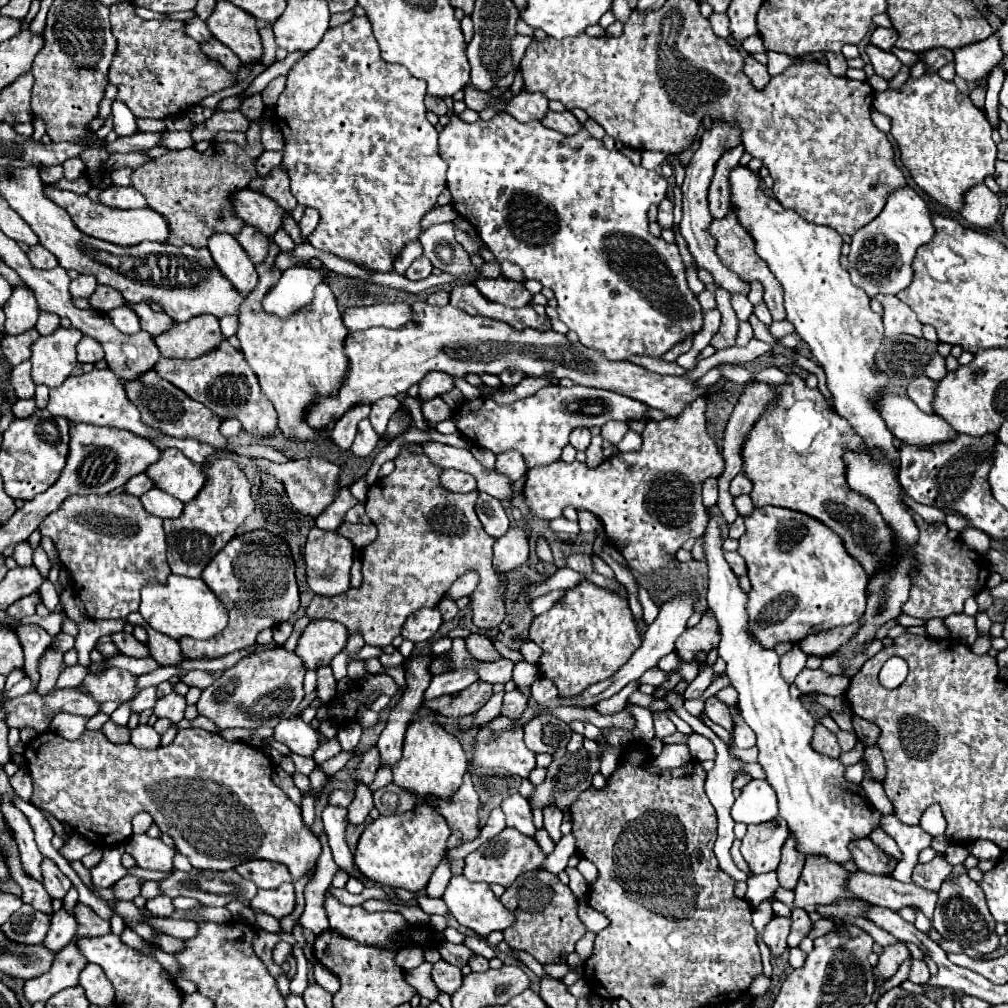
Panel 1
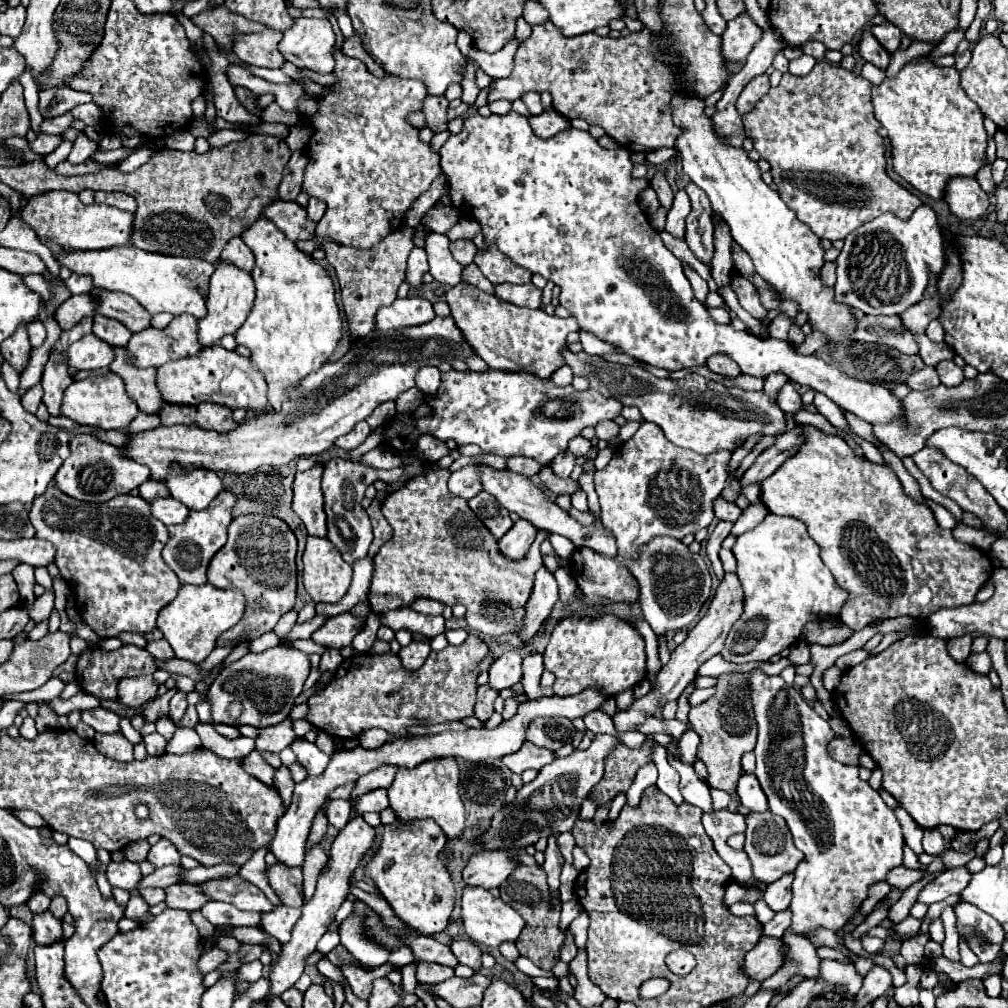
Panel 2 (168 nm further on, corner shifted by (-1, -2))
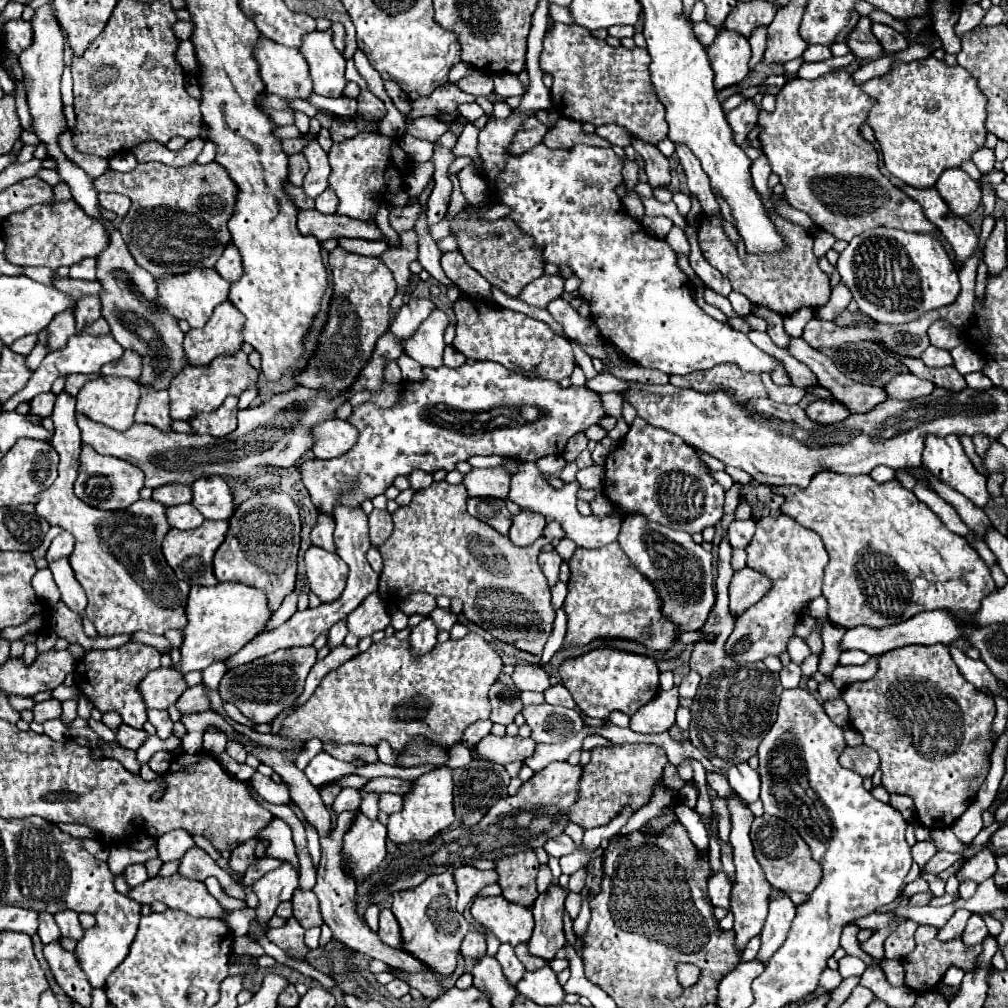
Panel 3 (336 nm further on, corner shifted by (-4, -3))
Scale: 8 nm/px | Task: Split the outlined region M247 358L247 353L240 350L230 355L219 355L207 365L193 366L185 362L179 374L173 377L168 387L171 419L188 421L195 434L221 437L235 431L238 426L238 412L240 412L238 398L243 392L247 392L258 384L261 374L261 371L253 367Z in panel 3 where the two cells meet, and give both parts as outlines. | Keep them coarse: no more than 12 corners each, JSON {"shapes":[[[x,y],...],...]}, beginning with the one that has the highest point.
{"shapes":[[[245,351],[185,362],[168,387],[171,419],[215,411],[258,384]],[[238,398],[189,418],[195,434],[225,436],[238,426]]]}

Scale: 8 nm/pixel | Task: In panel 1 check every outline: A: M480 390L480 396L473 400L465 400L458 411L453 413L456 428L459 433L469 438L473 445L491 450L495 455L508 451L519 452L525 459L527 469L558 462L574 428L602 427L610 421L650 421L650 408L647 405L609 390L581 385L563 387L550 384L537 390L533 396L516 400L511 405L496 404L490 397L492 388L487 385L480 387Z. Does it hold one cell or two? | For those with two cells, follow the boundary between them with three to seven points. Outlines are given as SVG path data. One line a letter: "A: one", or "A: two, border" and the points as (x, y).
A: one

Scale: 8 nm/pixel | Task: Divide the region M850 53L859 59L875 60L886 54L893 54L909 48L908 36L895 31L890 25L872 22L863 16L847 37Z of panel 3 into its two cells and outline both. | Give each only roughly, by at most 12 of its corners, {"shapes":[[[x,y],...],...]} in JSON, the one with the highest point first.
{"shapes":[[[863,16],[847,37],[850,53],[875,60],[884,55],[872,33],[872,20]],[[872,22],[886,54],[909,48],[908,36],[890,25]]]}

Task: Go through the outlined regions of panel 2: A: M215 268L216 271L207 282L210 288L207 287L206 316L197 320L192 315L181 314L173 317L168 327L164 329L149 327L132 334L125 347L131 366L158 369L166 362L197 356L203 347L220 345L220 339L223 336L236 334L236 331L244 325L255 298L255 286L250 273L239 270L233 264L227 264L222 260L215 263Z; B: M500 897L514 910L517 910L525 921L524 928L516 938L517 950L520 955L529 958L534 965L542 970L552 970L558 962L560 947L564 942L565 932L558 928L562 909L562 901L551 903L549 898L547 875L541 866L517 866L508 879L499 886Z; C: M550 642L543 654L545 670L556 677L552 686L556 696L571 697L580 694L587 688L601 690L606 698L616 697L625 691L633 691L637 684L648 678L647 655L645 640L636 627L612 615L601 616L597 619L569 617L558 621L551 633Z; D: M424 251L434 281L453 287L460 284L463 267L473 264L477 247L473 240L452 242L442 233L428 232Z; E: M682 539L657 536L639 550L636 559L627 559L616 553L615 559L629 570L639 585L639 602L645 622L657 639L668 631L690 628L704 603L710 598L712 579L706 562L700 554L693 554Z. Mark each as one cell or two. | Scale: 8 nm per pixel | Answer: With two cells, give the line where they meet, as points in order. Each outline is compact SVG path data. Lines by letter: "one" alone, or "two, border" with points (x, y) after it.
A: two, border (198, 320), (197, 341), (203, 346)
B: one
C: one
D: two, border (451, 241), (448, 244), (451, 255), (462, 267)
E: one

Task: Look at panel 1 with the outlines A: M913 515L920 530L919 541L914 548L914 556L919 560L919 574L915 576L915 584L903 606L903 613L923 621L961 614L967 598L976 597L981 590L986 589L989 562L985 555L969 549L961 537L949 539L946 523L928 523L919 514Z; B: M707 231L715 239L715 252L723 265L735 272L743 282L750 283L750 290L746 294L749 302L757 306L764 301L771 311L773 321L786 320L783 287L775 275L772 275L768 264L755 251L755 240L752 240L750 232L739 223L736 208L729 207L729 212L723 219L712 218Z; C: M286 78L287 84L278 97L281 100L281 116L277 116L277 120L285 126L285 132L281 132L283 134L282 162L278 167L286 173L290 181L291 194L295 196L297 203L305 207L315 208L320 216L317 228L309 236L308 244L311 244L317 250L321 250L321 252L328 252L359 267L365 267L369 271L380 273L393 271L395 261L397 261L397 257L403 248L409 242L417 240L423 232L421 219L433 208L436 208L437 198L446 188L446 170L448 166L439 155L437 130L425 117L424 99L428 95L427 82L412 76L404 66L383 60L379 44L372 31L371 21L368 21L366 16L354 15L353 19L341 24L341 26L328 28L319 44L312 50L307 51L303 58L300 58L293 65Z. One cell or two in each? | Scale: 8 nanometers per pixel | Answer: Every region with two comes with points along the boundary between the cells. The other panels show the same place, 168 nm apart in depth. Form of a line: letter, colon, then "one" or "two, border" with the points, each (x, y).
A: one
B: two, border (749, 282), (755, 280), (762, 286), (764, 300)
C: one

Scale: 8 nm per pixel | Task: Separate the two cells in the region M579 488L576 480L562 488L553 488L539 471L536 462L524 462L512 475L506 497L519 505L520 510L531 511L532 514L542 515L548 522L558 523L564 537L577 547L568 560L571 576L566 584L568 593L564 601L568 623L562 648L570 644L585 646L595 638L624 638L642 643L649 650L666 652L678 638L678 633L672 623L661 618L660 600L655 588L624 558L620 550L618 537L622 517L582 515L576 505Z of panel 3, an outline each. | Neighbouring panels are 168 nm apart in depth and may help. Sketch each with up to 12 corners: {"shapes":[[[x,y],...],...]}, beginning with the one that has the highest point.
{"shapes":[[[520,463],[506,499],[560,525],[577,548],[618,542],[622,517],[584,516],[579,483],[553,488]],[[618,542],[577,548],[562,648],[678,638]]]}

